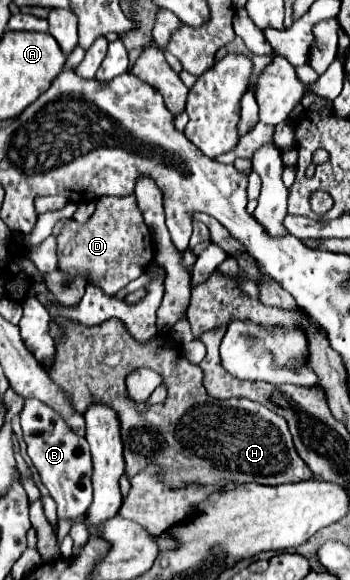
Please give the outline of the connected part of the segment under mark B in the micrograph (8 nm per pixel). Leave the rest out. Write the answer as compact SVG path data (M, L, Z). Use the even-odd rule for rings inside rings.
M28 399L20 413L20 423L24 431L24 441L28 445L28 455L38 469L42 483L48 487L50 497L58 505L60 519L78 519L86 513L92 503L92 461L90 449L84 437L78 437L70 427L58 417L58 413L36 399Z

